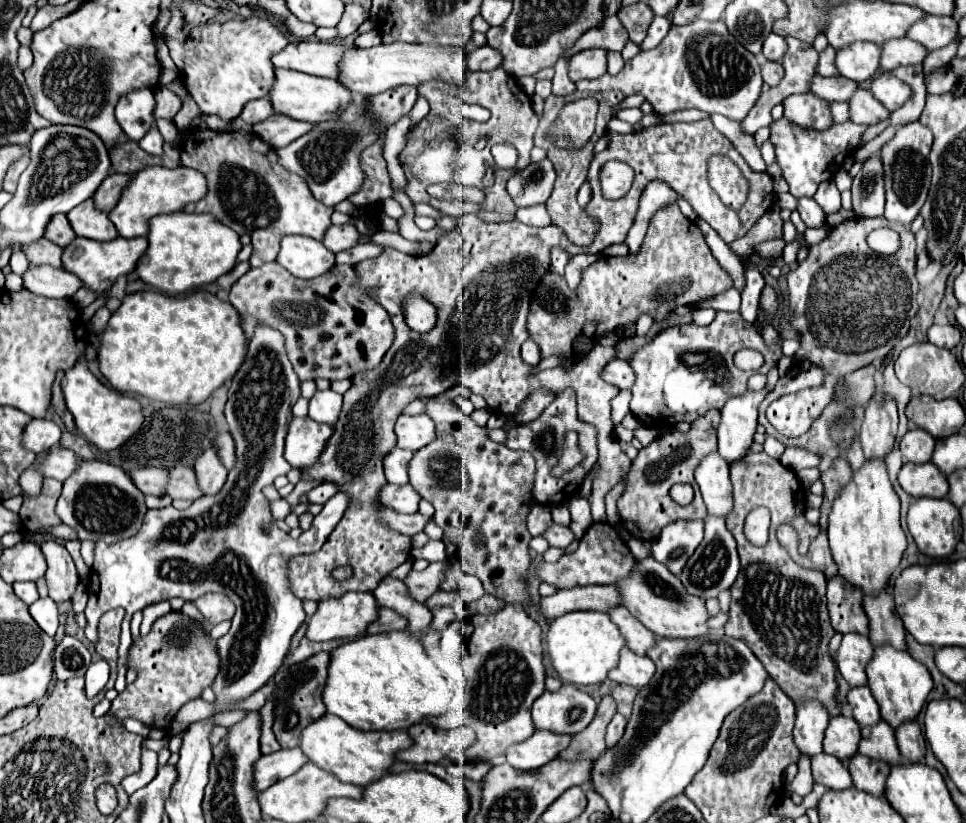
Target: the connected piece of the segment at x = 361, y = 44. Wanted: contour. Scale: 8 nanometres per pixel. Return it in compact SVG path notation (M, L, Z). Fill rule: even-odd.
M378 29L359 35L355 39L355 45L359 48L369 48L381 44L381 34Z

